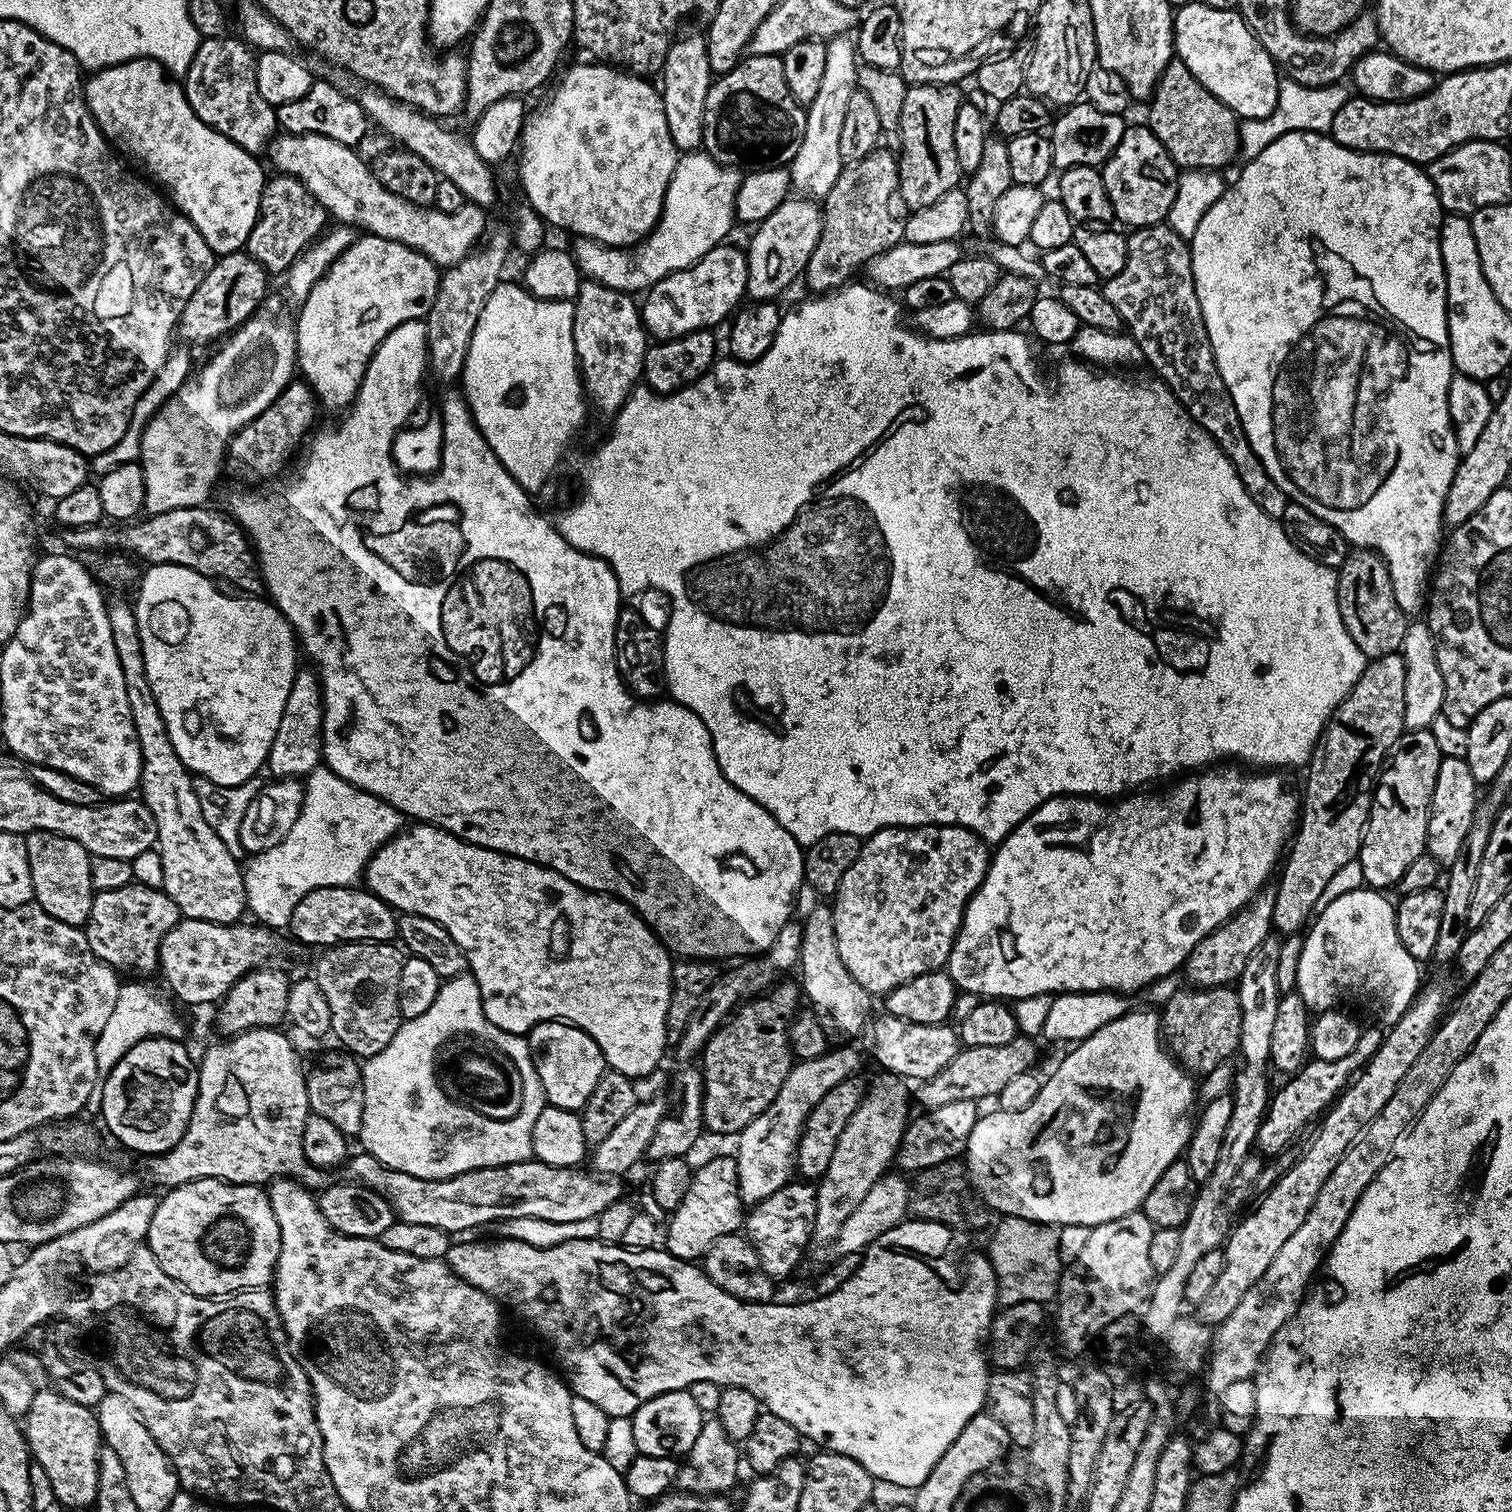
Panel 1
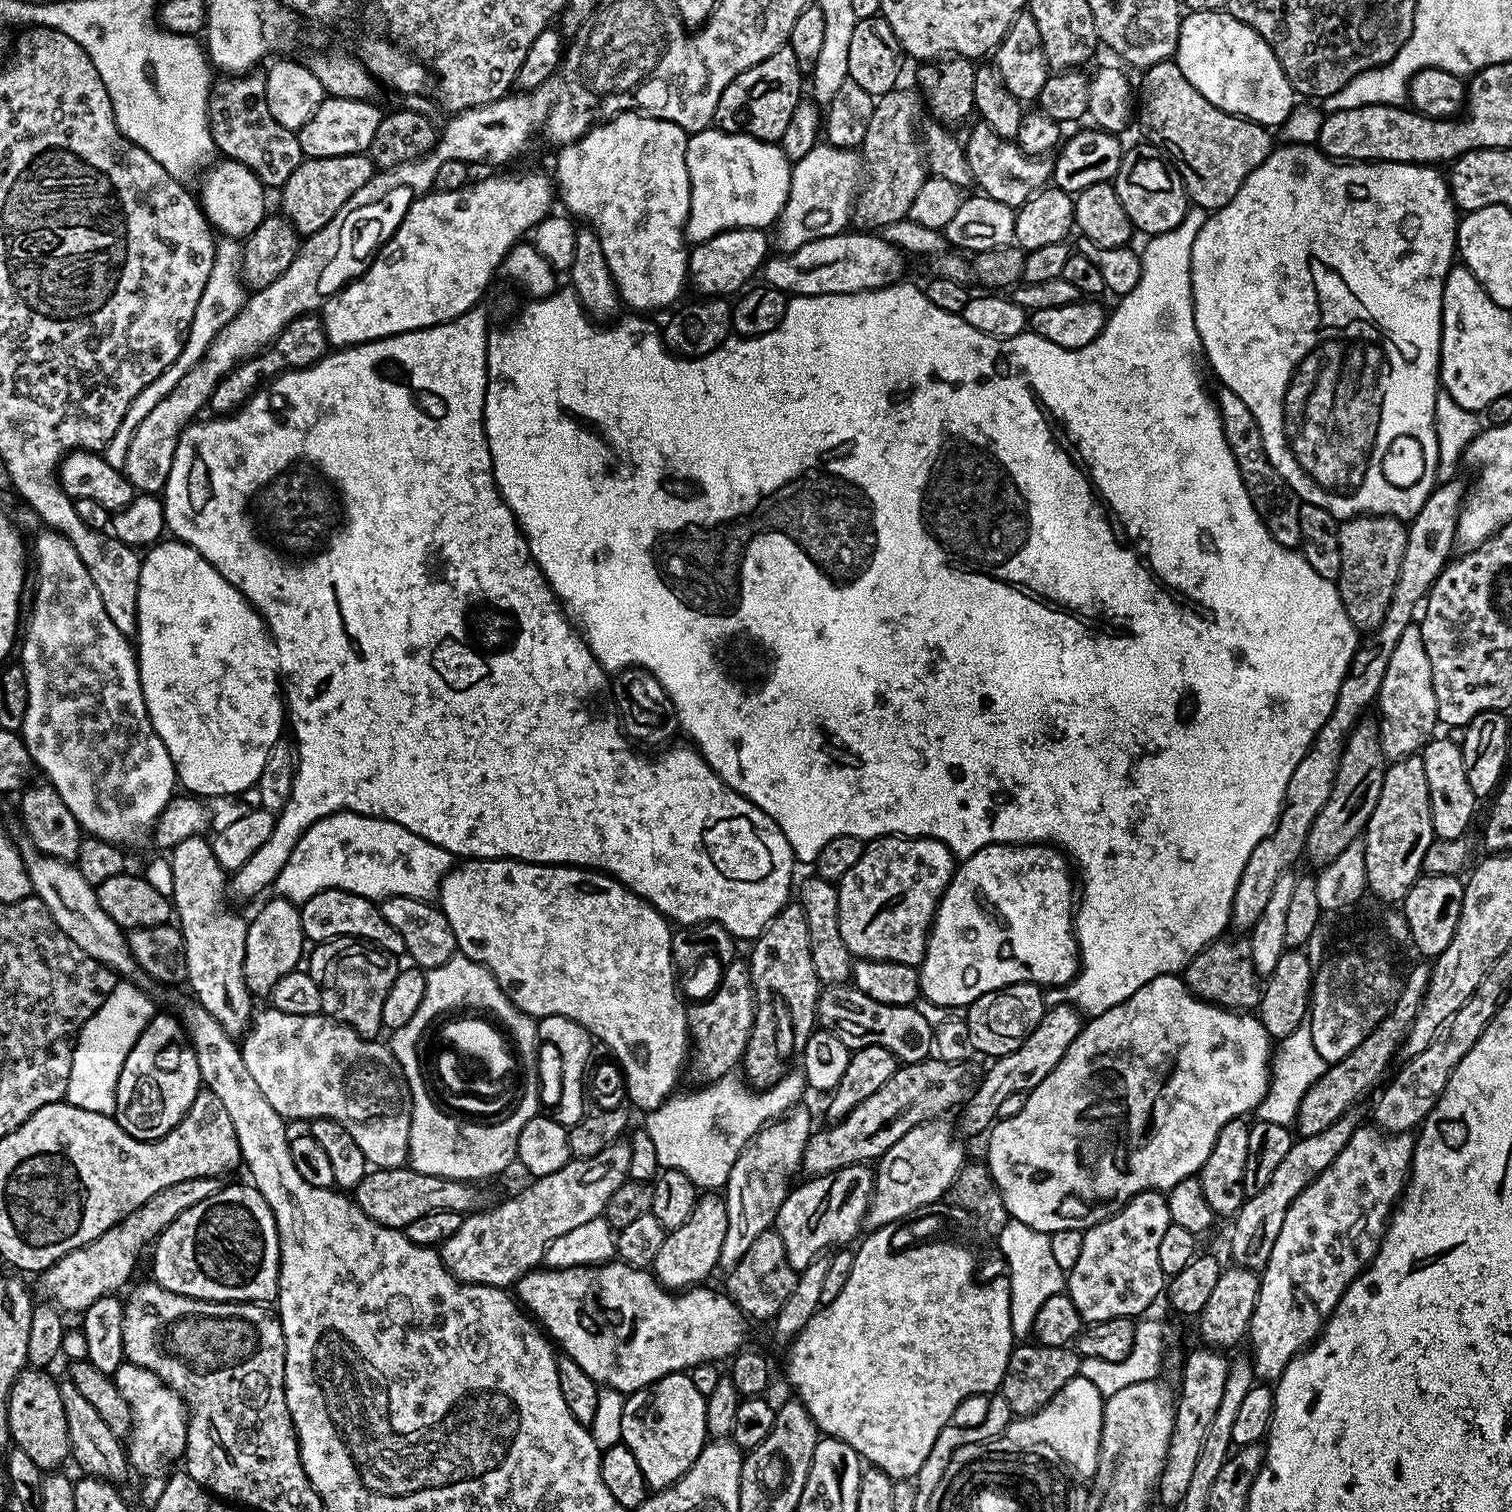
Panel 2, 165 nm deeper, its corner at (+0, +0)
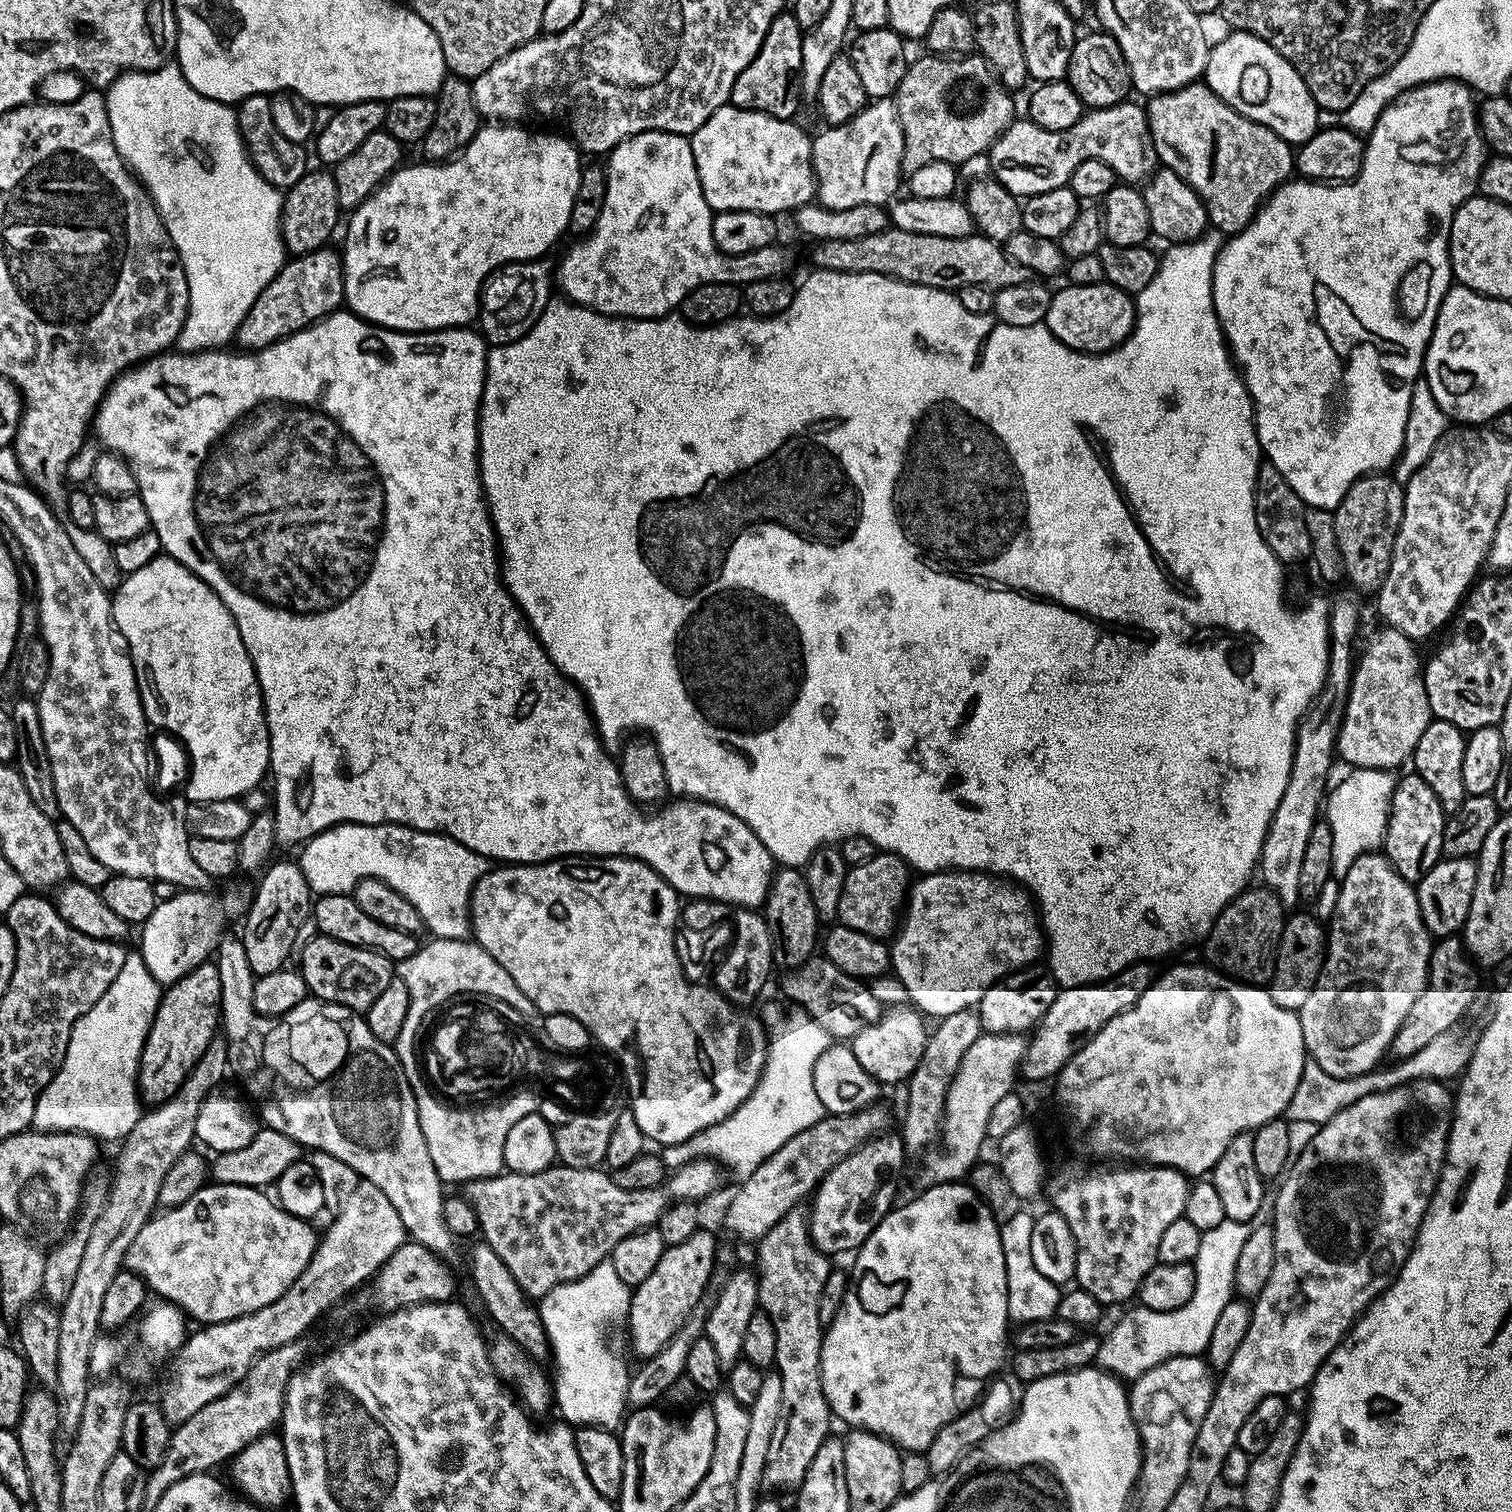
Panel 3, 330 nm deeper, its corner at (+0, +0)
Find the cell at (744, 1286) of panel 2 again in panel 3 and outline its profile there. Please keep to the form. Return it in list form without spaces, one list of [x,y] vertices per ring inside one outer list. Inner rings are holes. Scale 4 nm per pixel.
[[[793,1210],[785,1214],[777,1224],[770,1226],[768,1233],[759,1240],[755,1248],[758,1308],[767,1314],[774,1326],[774,1334],[778,1338],[774,1368],[782,1378],[782,1410],[778,1413],[778,1423],[774,1426],[770,1451],[766,1454],[766,1470],[762,1474],[760,1486],[764,1490],[773,1488],[776,1492],[788,1492],[791,1488],[792,1491],[799,1489],[800,1483],[806,1478],[806,1470],[810,1470],[810,1462],[814,1462],[814,1454],[818,1454],[818,1446],[822,1446],[822,1442],[833,1431],[834,1417],[822,1390],[820,1373],[820,1351],[825,1325],[818,1318],[818,1298],[822,1298],[822,1286],[826,1286],[826,1278],[832,1273],[833,1265],[828,1264],[829,1257],[820,1252],[818,1246],[814,1246],[808,1229],[808,1212],[804,1210]]]

